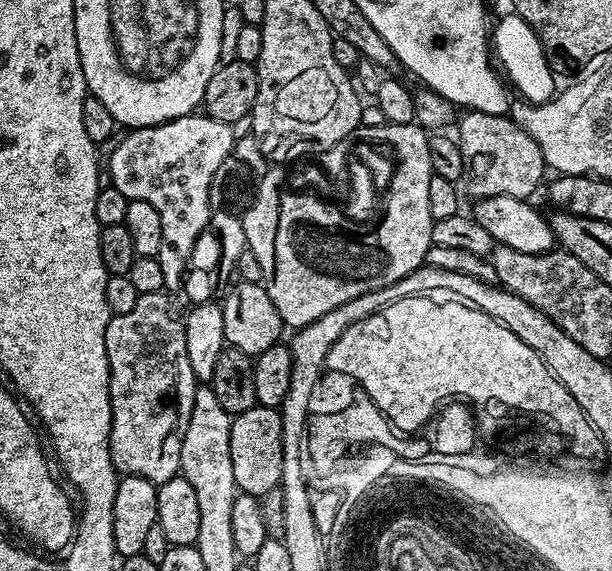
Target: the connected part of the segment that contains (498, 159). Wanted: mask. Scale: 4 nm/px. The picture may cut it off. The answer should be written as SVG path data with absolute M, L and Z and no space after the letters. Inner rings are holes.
M468 111L459 116L459 125L458 142L462 149L462 161L464 162L462 187L464 186L472 194L473 200L498 197L499 195L528 199L539 189L540 182L542 182L542 187L545 182L544 175L546 176L542 149L538 149L538 141L534 141L534 137L530 137L530 133L526 133L526 129L522 129L511 117L508 115L491 115L481 111Z

